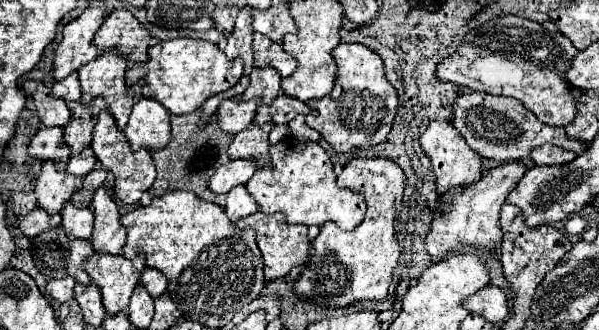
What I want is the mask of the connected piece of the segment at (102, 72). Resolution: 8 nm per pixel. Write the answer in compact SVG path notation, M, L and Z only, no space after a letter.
M103 50L95 60L91 60L89 64L85 64L81 70L79 70L79 80L81 80L81 90L83 90L83 96L81 100L87 104L91 102L95 96L103 96L107 100L107 108L109 112L115 116L115 122L119 126L119 130L123 130L123 126L127 124L129 120L129 114L131 114L131 106L141 98L139 94L139 88L143 82L137 82L133 86L127 86L125 82L125 72L127 72L127 58L121 58L117 54L117 50Z

